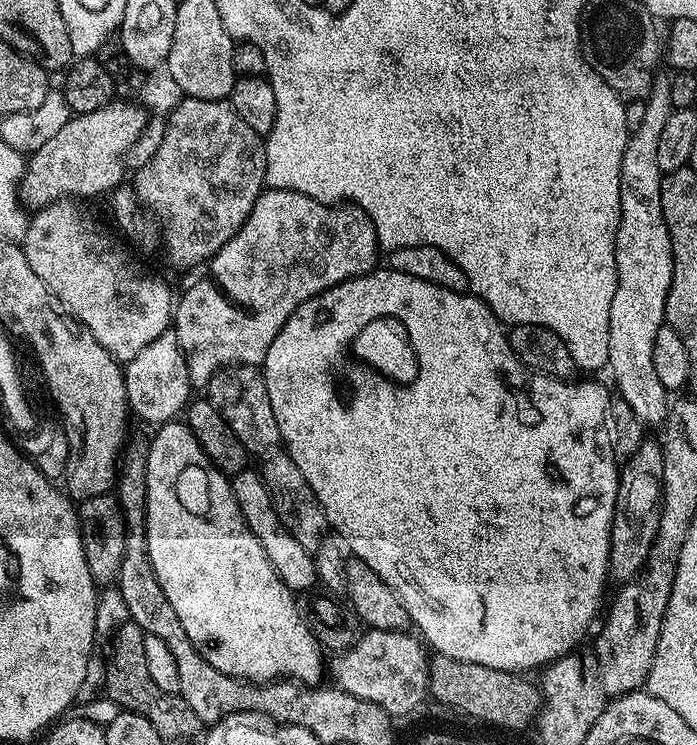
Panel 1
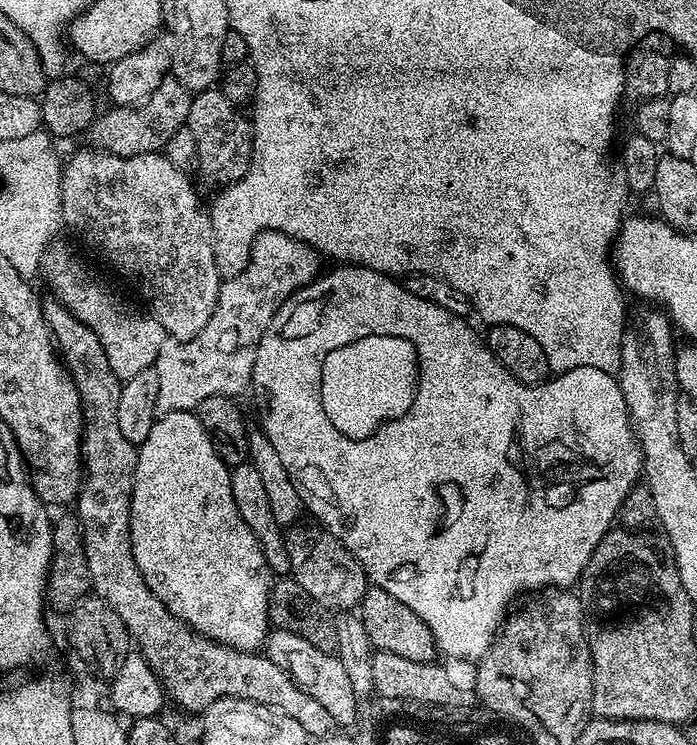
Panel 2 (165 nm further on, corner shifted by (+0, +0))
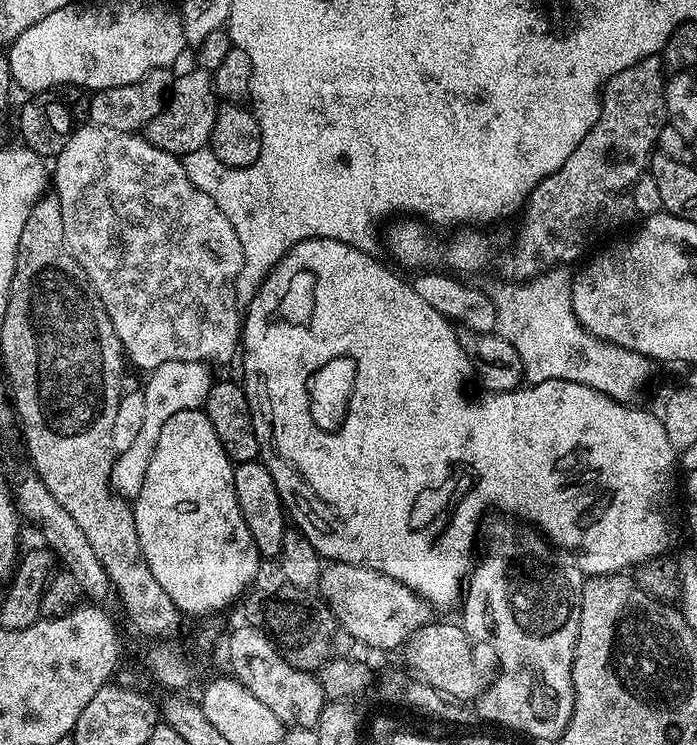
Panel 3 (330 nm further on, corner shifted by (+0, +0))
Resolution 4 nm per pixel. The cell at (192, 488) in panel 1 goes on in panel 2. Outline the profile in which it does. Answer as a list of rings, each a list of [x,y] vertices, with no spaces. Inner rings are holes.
[[[195,411],[163,413],[153,422],[150,434],[146,434],[144,441],[138,445],[136,469],[132,479],[130,534],[132,535],[134,562],[138,562],[138,570],[142,574],[142,578],[146,578],[146,586],[150,586],[150,590],[167,606],[170,614],[174,614],[183,624],[188,625],[189,628],[195,628],[197,632],[210,637],[211,640],[217,640],[219,644],[225,644],[243,652],[255,652],[267,641],[270,631],[268,595],[274,583],[274,573],[262,554],[258,538],[254,538],[254,534],[250,534],[250,526],[246,526],[246,522],[242,522],[242,514],[238,514],[238,506],[234,506],[234,494],[230,490],[229,465],[224,464],[222,458],[218,458]]]

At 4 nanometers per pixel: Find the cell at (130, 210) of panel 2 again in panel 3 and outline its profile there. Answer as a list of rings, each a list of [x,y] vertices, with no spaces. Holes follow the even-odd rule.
[[[91,122],[85,125],[85,128],[77,127],[73,131],[66,146],[62,146],[60,153],[54,157],[54,195],[62,210],[64,241],[68,243],[72,257],[78,266],[82,266],[86,278],[92,283],[92,289],[103,302],[127,359],[131,363],[133,360],[140,368],[151,370],[166,362],[208,362],[211,356],[220,356],[232,347],[235,349],[242,335],[242,312],[236,303],[236,275],[240,272],[244,255],[242,242],[238,242],[238,234],[234,234],[234,226],[230,226],[230,218],[218,210],[209,196],[192,185],[181,157],[171,156],[166,150],[158,150],[158,146],[151,144],[143,135],[110,130]]]

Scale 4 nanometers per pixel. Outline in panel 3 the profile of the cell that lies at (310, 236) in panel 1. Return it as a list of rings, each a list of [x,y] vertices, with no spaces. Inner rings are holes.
[[[166,362],[162,366],[151,369],[148,385],[142,388],[145,406],[142,413],[142,426],[134,443],[127,450],[115,457],[112,466],[110,488],[113,493],[124,498],[134,498],[142,490],[142,482],[146,478],[146,466],[150,466],[150,458],[156,449],[156,439],[166,426],[166,422],[174,414],[182,410],[200,408],[208,392],[212,389],[214,375],[204,362]]]

